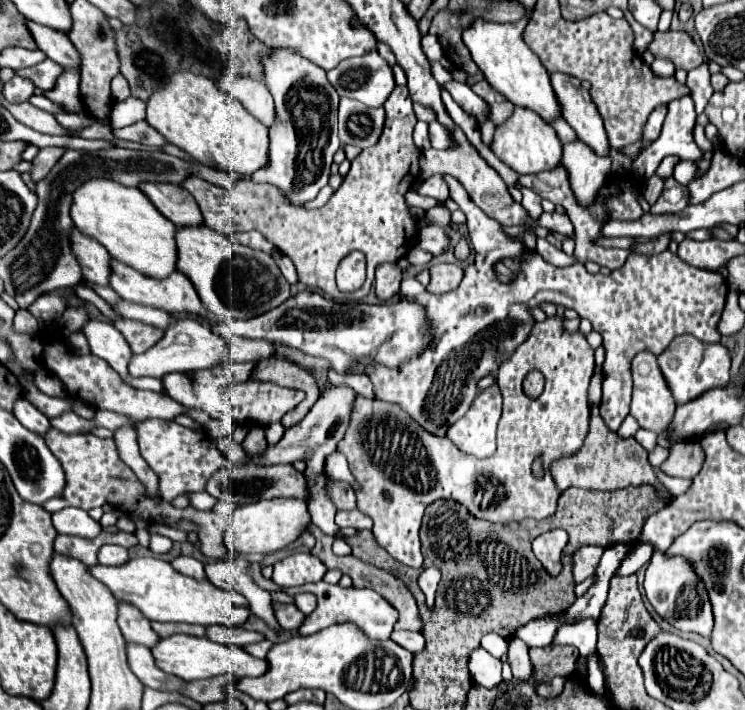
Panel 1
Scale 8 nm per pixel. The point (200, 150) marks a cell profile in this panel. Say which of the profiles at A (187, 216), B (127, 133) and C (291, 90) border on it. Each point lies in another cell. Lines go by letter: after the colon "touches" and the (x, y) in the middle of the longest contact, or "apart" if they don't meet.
A: apart
B: touches (155, 130)
C: touches (267, 155)

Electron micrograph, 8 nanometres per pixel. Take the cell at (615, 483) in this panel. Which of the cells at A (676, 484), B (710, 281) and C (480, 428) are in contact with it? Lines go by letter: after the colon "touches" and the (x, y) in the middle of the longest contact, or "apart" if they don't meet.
A: touches (657, 478)
B: touches (604, 421)
C: apart

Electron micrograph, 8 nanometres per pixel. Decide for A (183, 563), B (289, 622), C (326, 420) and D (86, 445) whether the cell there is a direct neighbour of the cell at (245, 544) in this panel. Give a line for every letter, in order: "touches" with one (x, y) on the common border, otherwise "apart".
A: apart
B: apart
C: touches (308, 511)
D: touches (225, 543)

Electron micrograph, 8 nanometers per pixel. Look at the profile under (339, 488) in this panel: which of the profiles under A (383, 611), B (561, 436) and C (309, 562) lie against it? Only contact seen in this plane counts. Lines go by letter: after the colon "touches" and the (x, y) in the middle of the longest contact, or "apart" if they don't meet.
A: apart
B: touches (356, 500)
C: apart

